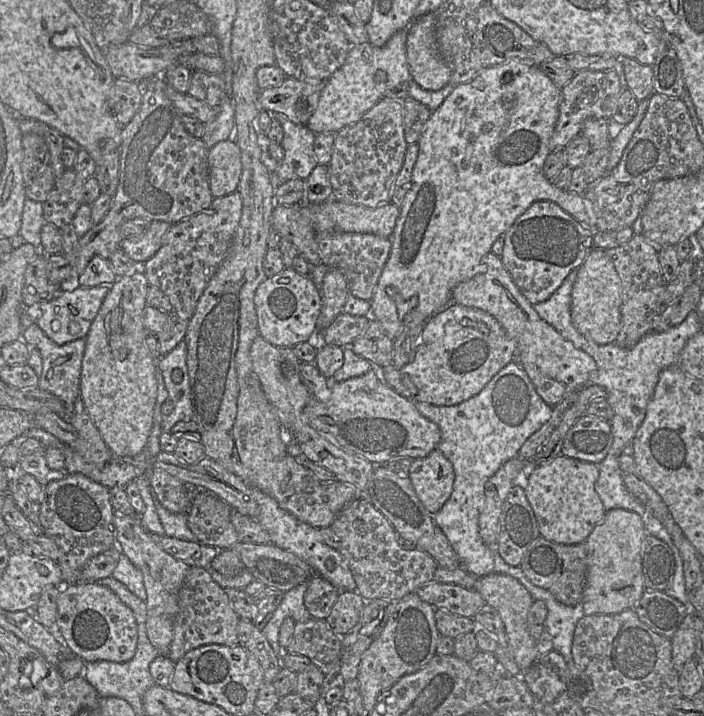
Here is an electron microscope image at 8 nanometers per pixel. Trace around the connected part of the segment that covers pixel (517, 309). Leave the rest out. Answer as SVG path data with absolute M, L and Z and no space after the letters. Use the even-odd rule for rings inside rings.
M491 251L483 257L482 263L487 264L487 271L459 283L452 290L452 303L483 310L501 324L516 343L515 358L518 355L519 365L527 373L536 392L549 406L554 407L566 395L577 392L584 385L588 385L590 375L597 369L595 360L586 352L576 348L572 342L563 338L554 327L539 316L534 306L522 295L514 283L500 256Z

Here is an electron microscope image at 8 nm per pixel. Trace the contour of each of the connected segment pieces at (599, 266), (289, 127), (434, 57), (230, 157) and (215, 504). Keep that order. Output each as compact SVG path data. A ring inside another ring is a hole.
M593 248L578 268L572 289L571 318L576 330L599 345L614 343L621 330L622 284L604 249Z
M268 113L279 121L284 132L280 144L284 150L281 162L274 160L268 152L262 152L262 161L271 173L274 186L294 178L306 180L319 165L314 153L316 134L306 126L292 122L284 114Z
M435 13L416 18L408 26L406 57L411 79L421 88L437 91L450 83L451 71L437 46Z
M220 141L208 152L210 191L214 198L229 195L238 189L241 173L241 152L236 142Z
M198 489L187 515L188 526L200 544L218 550L231 549L240 541L231 523L232 511L233 508L213 492Z

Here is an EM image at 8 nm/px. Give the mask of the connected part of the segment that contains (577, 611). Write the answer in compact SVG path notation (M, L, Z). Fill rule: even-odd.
M494 553L494 572L517 579L534 600L543 601L547 608L545 629L553 637L553 650L560 653L565 662L572 661L572 641L577 622L585 615L582 605L566 606L557 601L546 589L533 585L522 569L508 565L501 555Z

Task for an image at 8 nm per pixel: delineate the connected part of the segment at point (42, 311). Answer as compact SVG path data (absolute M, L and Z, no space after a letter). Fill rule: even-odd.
M111 285L79 286L73 290L61 290L53 299L29 308L33 308L36 323L44 333L58 345L64 345L79 338L86 338ZM36 306L39 310L36 310Z

